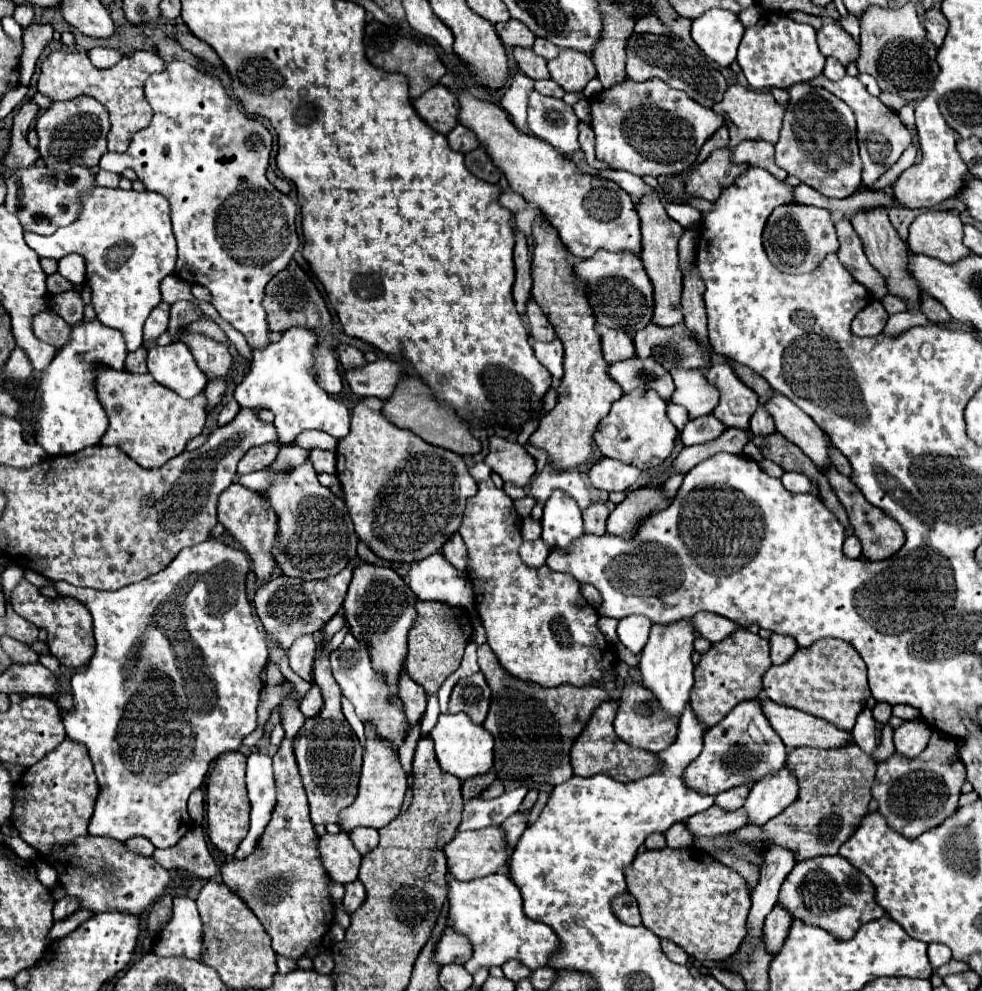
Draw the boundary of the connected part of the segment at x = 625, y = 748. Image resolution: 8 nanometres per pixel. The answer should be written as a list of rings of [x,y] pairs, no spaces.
[[[614,700],[600,704],[600,708],[596,708],[596,712],[592,714],[592,720],[584,728],[584,732],[576,738],[572,752],[570,752],[570,762],[572,762],[574,774],[578,774],[582,778],[590,778],[594,774],[606,774],[606,776],[616,778],[620,782],[634,782],[636,778],[652,774],[654,768],[660,766],[654,754],[650,754],[646,750],[632,748],[616,736],[614,726],[612,726],[614,716],[616,716],[616,708],[618,708],[618,704]]]

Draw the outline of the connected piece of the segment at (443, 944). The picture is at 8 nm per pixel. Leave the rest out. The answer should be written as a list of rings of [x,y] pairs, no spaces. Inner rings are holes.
[[[444,930],[440,940],[434,946],[432,952],[432,962],[436,966],[446,966],[446,964],[462,964],[472,956],[472,948],[468,948],[468,940],[464,940],[460,934],[452,934],[452,930]]]

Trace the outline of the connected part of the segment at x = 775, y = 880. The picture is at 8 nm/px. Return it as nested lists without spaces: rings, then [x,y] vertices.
[[[768,846],[764,854],[764,864],[760,870],[760,880],[752,890],[752,908],[748,914],[746,924],[746,936],[748,944],[756,948],[760,944],[764,918],[772,912],[778,900],[778,892],[782,886],[782,880],[790,874],[790,870],[796,864],[796,854],[784,846]]]

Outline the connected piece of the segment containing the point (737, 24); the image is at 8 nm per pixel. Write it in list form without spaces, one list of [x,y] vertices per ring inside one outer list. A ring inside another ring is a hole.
[[[712,8],[692,22],[692,40],[720,66],[730,66],[736,60],[742,34],[744,26],[738,16],[722,8]]]

